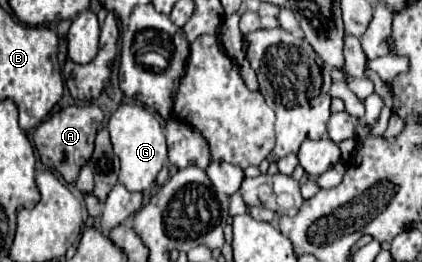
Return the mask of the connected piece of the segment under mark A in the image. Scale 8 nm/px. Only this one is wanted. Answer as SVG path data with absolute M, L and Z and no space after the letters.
M70 105L58 113L54 113L50 119L46 119L44 123L40 123L40 127L34 131L34 145L36 151L40 155L40 159L44 161L44 165L52 171L56 171L60 177L64 177L64 181L74 183L78 179L78 171L80 167L74 165L84 165L92 151L94 151L94 137L96 131L102 123L104 115L102 109L96 105Z

